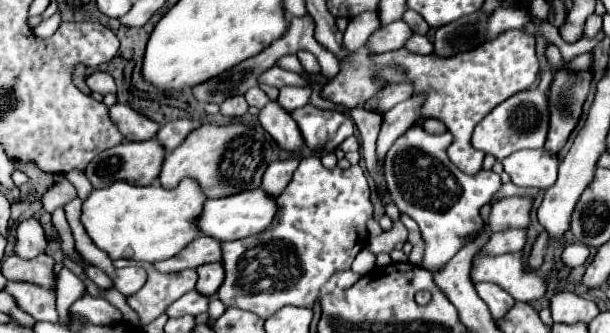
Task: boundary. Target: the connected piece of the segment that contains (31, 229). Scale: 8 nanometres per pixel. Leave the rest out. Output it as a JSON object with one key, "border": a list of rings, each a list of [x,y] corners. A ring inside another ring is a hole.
{"border":[[[26,219],[16,227],[16,255],[22,259],[32,259],[40,253],[46,251],[48,247],[48,237],[44,233],[44,227],[40,225],[38,219]]]}

